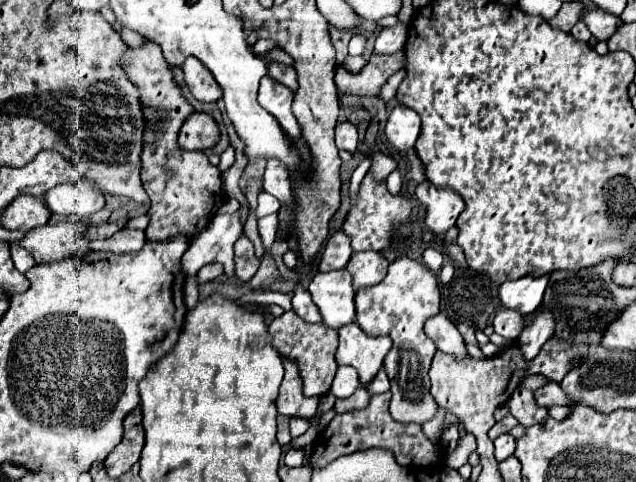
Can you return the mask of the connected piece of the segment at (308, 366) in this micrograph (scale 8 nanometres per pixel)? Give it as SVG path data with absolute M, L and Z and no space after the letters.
M286 311L284 315L276 317L270 327L268 327L272 339L274 339L274 347L280 351L280 355L284 359L296 361L298 365L298 373L302 377L302 393L304 397L322 397L330 391L334 373L336 373L336 343L338 343L338 335L332 327L320 323L306 323L304 319L300 319L294 311Z

